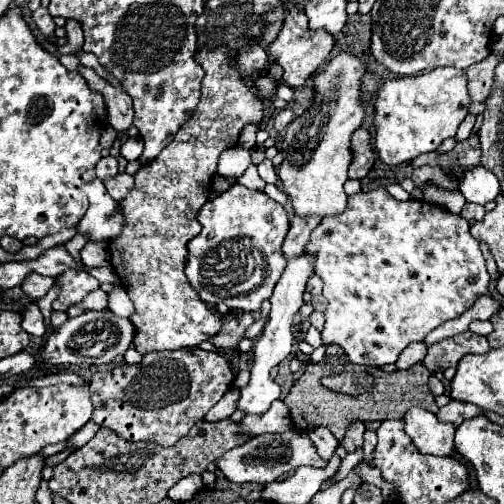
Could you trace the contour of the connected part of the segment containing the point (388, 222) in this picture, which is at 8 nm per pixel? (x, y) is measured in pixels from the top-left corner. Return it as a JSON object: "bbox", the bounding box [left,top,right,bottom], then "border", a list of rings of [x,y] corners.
{"bbox":[307,188,489,366],"border":[[[385,188],[359,192],[359,194],[355,194],[355,196],[351,196],[347,200],[347,208],[345,208],[345,212],[341,216],[337,216],[337,218],[323,218],[323,222],[311,232],[311,240],[307,244],[307,252],[315,256],[313,268],[315,268],[315,274],[325,284],[323,286],[323,296],[329,302],[329,308],[325,310],[325,328],[321,332],[323,346],[313,350],[311,362],[319,362],[323,358],[325,348],[331,346],[331,344],[337,344],[339,348],[345,350],[345,354],[349,356],[349,360],[353,364],[367,364],[367,366],[393,364],[397,360],[397,356],[403,352],[405,346],[409,346],[411,342],[423,340],[439,324],[443,324],[447,320],[453,320],[455,316],[461,316],[463,312],[467,312],[467,308],[471,308],[471,304],[475,304],[475,298],[479,298],[481,294],[489,294],[489,274],[487,274],[485,258],[483,258],[479,242],[469,234],[469,222],[461,214],[453,214],[447,208],[429,204],[425,200],[405,200],[405,202],[395,200]]]}

